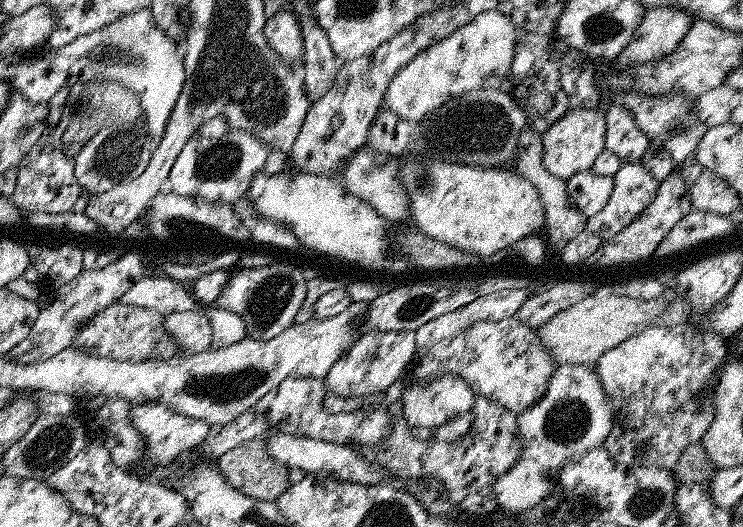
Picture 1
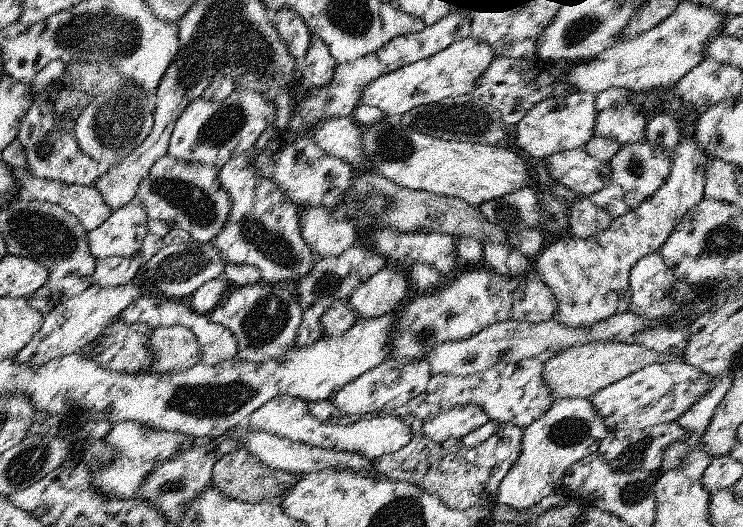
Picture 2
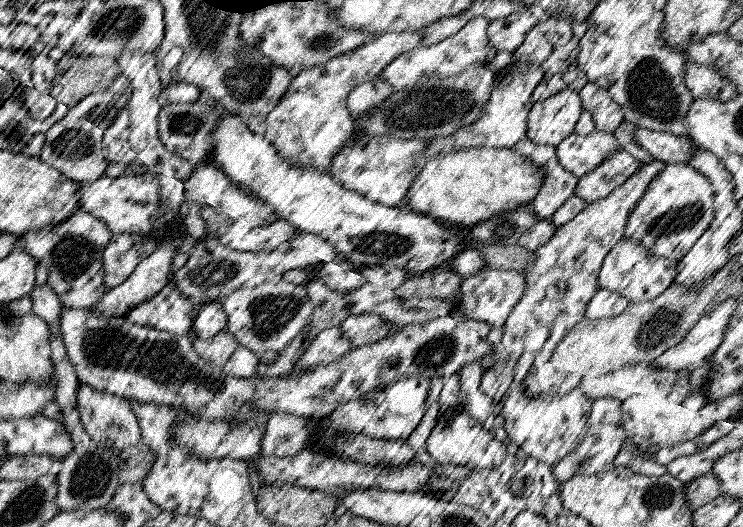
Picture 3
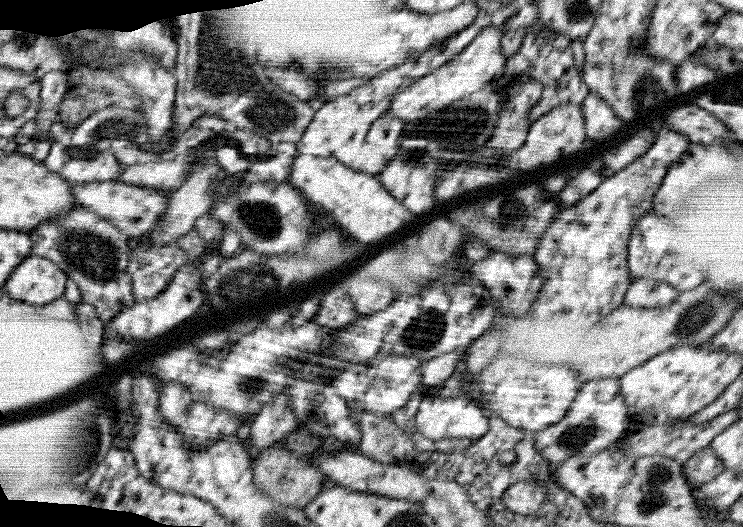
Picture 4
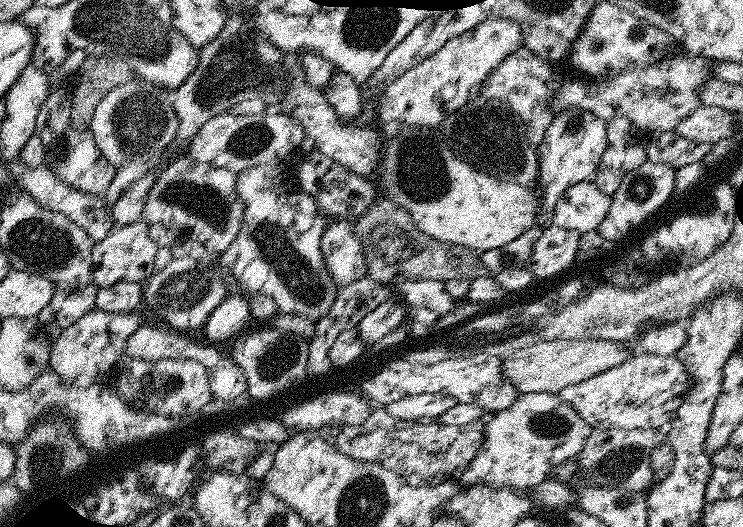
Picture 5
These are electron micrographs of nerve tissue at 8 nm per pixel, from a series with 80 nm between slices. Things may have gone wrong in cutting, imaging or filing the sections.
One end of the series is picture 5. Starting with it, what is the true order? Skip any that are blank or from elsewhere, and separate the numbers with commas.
5, 2, 1, 4, 3

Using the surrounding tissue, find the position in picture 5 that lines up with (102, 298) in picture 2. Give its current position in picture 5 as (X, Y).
(107, 321)

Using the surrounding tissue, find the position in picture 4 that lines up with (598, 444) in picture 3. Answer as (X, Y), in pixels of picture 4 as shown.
(595, 419)

